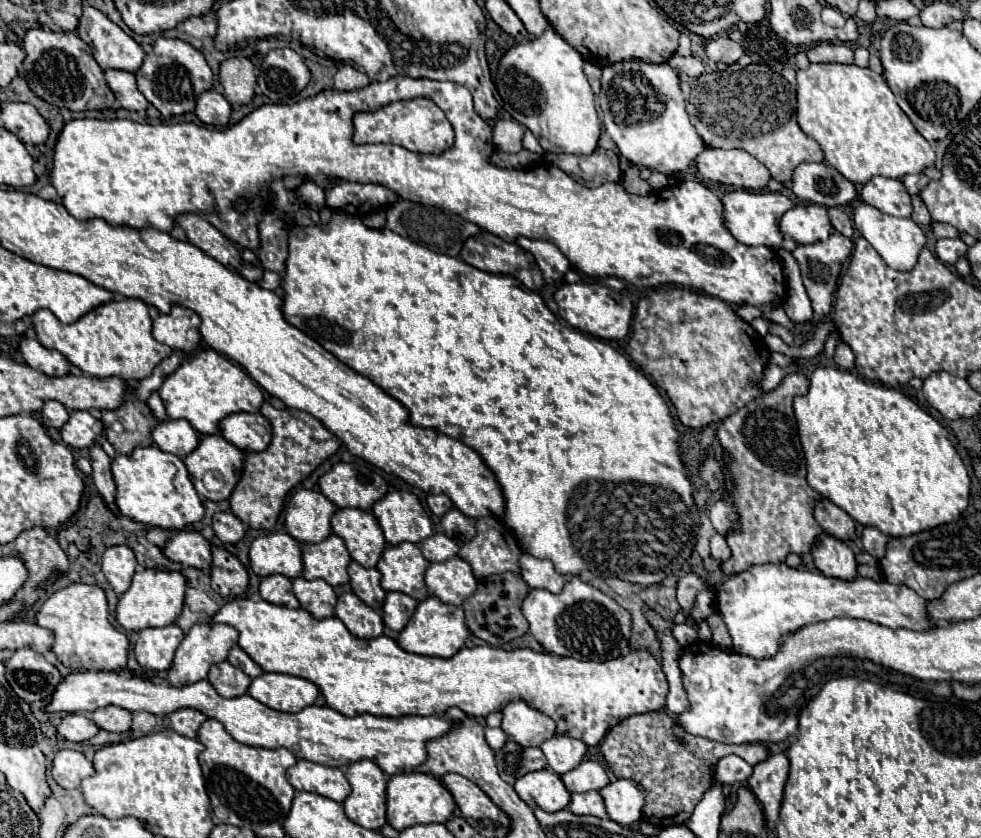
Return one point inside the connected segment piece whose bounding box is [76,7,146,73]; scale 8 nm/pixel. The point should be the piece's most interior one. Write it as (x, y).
(113, 49)

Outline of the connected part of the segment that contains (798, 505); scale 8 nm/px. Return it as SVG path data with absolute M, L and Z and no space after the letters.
M790 373L782 379L782 383L774 391L756 397L754 401L738 409L734 415L726 417L718 427L718 439L734 459L730 467L736 479L736 491L732 501L740 513L740 525L742 525L740 533L732 533L726 537L732 549L732 557L726 563L722 563L724 573L742 573L762 563L784 563L788 553L802 555L810 551L814 539L822 533L820 525L812 515L814 503L820 499L820 495L806 481L806 459L800 445L796 415L792 409L794 397L804 393L808 393L808 379L802 373Z

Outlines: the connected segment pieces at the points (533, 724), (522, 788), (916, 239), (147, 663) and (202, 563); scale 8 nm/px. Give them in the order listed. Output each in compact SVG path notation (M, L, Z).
M524 701L508 703L502 715L502 731L518 745L540 747L554 735L554 721Z
M540 769L526 773L514 785L516 793L526 803L536 803L544 811L560 811L570 803L570 793L560 775L552 769Z
M860 203L854 211L854 225L860 231L860 235L878 251L878 255L898 271L908 271L916 265L920 249L926 245L926 237L922 229L912 221L912 219L902 219L902 217L892 217L868 203Z
M170 623L166 627L148 627L140 631L138 641L134 643L134 653L142 669L154 673L166 673L172 667L176 647L184 639L184 631Z
M180 531L164 547L170 561L190 565L196 569L212 567L212 543L200 531Z

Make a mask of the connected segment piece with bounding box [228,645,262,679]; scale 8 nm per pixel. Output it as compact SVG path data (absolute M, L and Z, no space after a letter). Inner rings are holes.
M238 645L230 649L228 661L230 661L234 667L242 669L250 679L256 679L258 675L262 675L260 665L256 665L256 661L252 661L252 657L248 657L248 653L244 653L244 649L240 649Z

